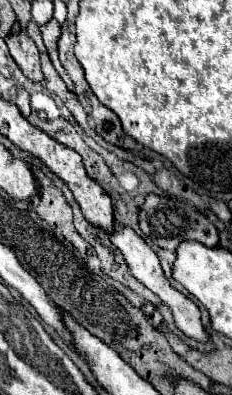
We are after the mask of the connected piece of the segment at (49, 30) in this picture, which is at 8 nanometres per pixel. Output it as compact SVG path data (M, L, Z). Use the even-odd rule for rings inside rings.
M52 18L50 22L46 22L46 24L42 26L42 38L44 38L46 50L48 50L48 56L50 56L52 64L54 64L54 68L56 68L56 70L58 70L58 74L64 78L66 86L72 90L72 82L70 82L70 78L66 76L66 72L64 72L64 68L62 68L60 60L58 60L58 50L56 50L56 42L58 42L58 36L60 36L60 24L58 24L58 22Z

